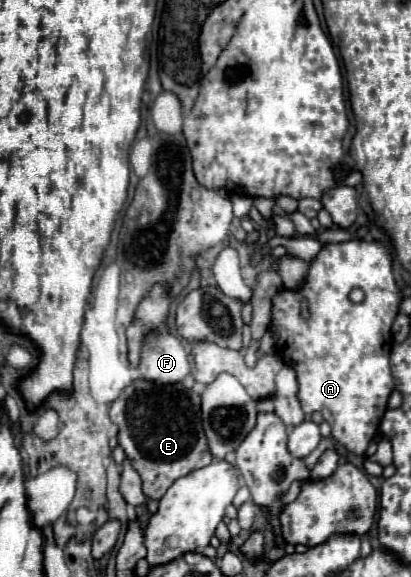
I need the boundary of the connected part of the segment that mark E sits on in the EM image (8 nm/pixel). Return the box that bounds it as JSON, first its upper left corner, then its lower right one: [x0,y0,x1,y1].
[109,380,213,500]

